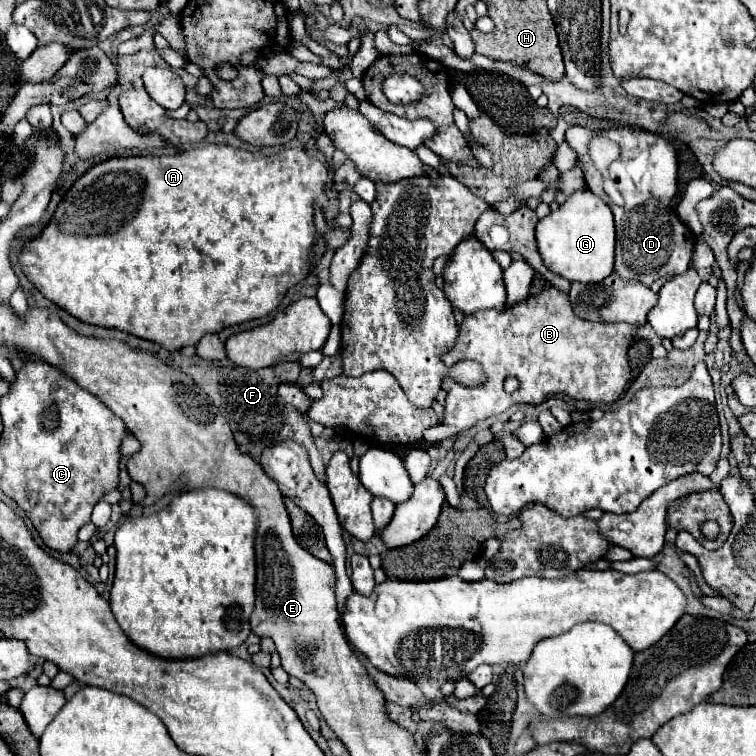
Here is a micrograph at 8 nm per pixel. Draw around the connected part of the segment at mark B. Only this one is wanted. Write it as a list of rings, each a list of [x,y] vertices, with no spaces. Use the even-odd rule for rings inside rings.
[[[550,287],[542,293],[528,297],[512,307],[498,309],[484,309],[476,311],[464,317],[462,325],[458,327],[458,337],[452,345],[452,349],[442,353],[442,361],[446,361],[448,367],[456,365],[458,361],[472,359],[482,365],[484,383],[476,387],[466,387],[452,377],[442,379],[442,389],[446,391],[446,403],[444,403],[444,421],[440,421],[436,427],[424,431],[424,441],[434,445],[442,439],[454,437],[460,431],[470,429],[476,421],[500,415],[510,405],[516,403],[542,403],[542,395],[554,395],[554,393],[566,393],[572,399],[584,399],[592,403],[614,403],[620,399],[620,395],[626,391],[626,385],[630,381],[630,365],[628,365],[628,349],[632,345],[632,339],[640,327],[630,323],[592,323],[576,317],[572,311],[572,305],[568,301],[568,293]],[[506,377],[516,377],[520,381],[518,391],[508,395],[504,391]]]

